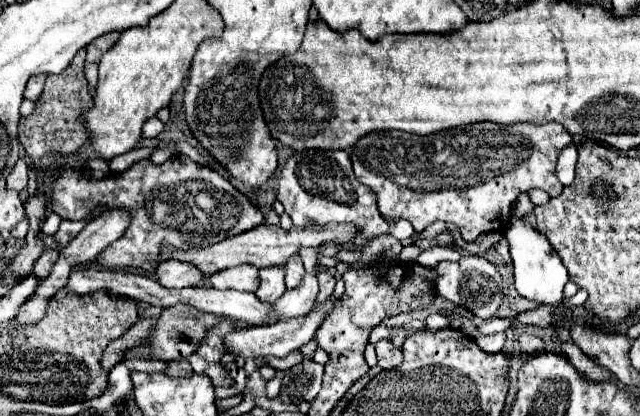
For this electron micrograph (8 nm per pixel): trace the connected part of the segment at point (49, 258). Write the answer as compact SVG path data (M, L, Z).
M44 251L44 253L40 255L40 259L36 261L36 265L34 265L34 275L36 275L36 277L48 275L48 271L52 271L56 259L58 259L58 251Z

